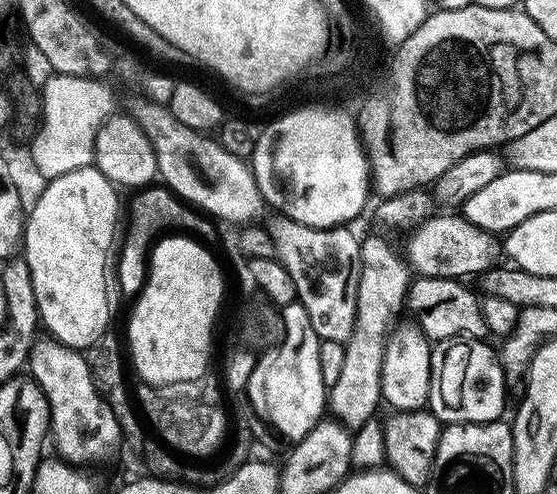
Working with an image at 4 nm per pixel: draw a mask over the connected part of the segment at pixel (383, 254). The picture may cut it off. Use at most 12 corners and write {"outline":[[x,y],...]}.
{"outline":[[363,237],[353,335],[329,385],[348,431],[381,405],[383,342],[409,269]]}

